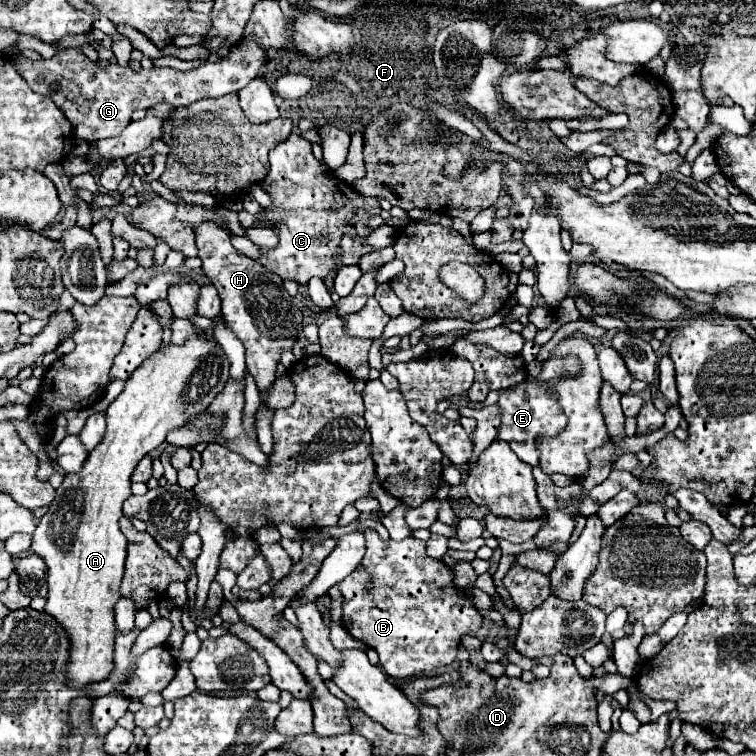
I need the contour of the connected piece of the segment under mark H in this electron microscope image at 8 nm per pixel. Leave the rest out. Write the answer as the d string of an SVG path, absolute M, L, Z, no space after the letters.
M203 223L195 231L197 249L203 261L203 275L215 285L223 301L221 315L229 329L245 345L247 371L253 375L259 393L273 387L277 379L277 365L283 351L291 351L303 331L303 315L283 287L283 279L261 267L257 261L241 255L229 241L229 233L215 223Z

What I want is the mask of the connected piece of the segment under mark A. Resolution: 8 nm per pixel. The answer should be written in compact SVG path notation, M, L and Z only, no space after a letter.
M193 333L183 345L165 345L153 353L137 371L125 381L125 389L107 409L107 431L101 443L89 453L79 473L65 475L65 481L57 489L47 515L41 517L33 533L33 551L47 563L47 605L45 613L61 623L65 629L71 649L65 683L73 689L83 689L89 683L109 679L113 671L113 641L115 641L115 605L121 597L119 585L123 579L123 565L127 553L127 539L119 529L121 505L131 495L131 473L137 463L153 449L165 443L165 435L171 429L183 427L189 417L205 411L215 395L225 387L229 379L229 359L215 339L201 333Z

